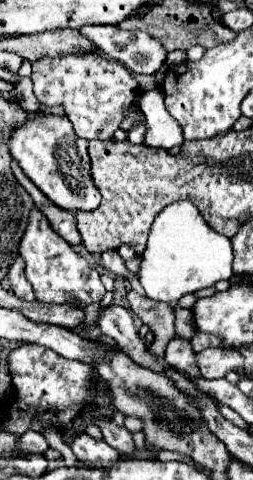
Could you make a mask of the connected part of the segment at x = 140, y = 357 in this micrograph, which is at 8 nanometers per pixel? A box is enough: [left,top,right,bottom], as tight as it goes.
[99,305,165,373]

